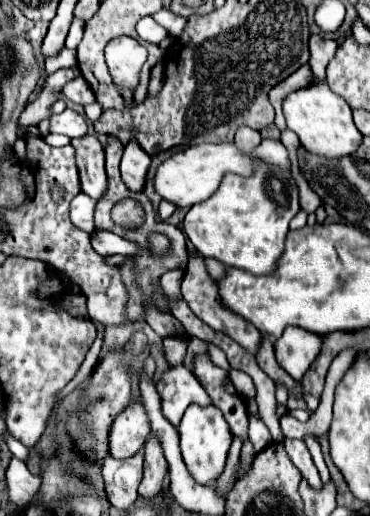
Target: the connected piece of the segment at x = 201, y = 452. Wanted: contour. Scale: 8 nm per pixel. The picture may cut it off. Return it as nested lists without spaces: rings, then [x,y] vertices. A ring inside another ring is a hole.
[[[190,405],[178,425],[178,433],[180,433],[182,457],[188,471],[200,485],[212,485],[218,479],[218,475],[224,471],[228,449],[232,443],[232,433],[222,411],[214,405],[206,405],[206,407]]]

